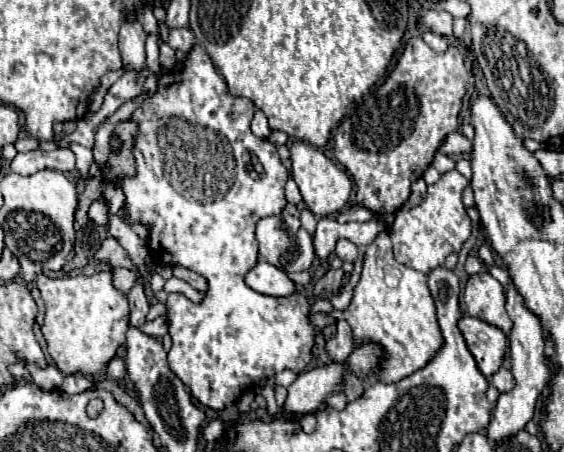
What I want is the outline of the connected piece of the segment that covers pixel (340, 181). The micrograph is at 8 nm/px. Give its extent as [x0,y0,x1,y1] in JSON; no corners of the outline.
[290,142,352,216]

